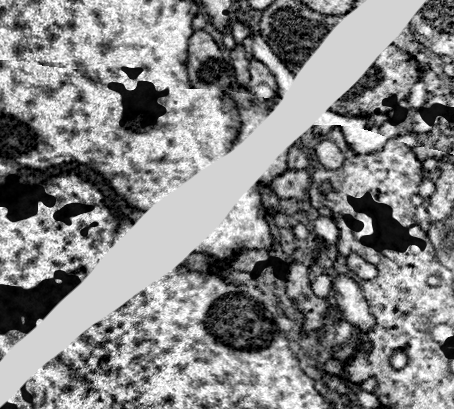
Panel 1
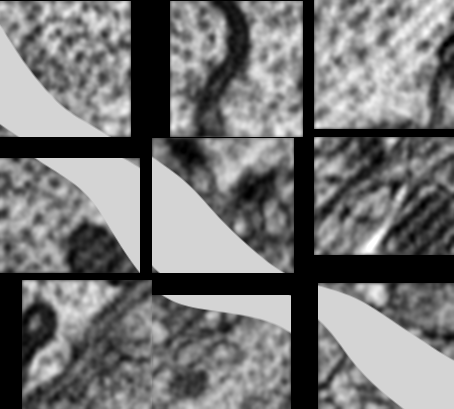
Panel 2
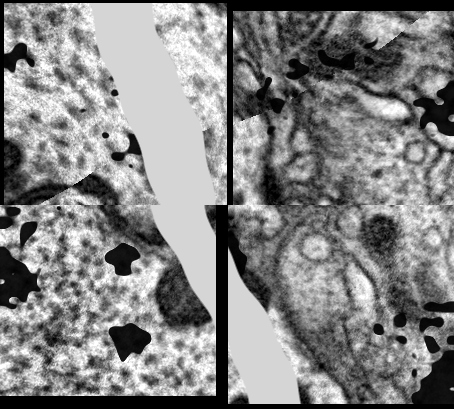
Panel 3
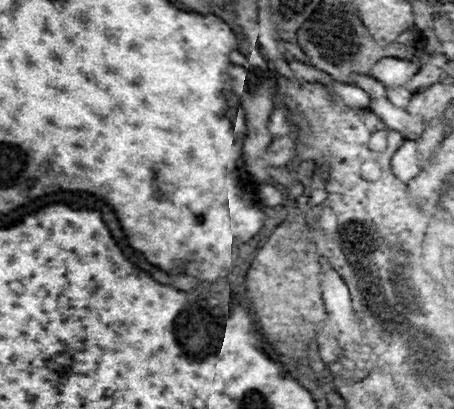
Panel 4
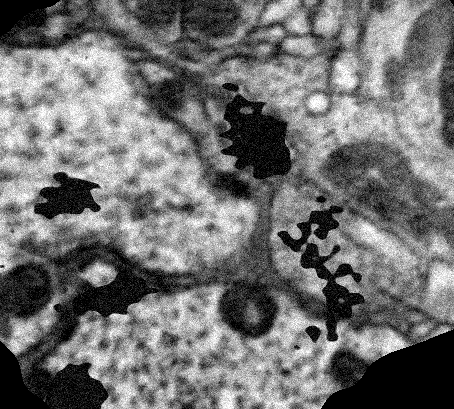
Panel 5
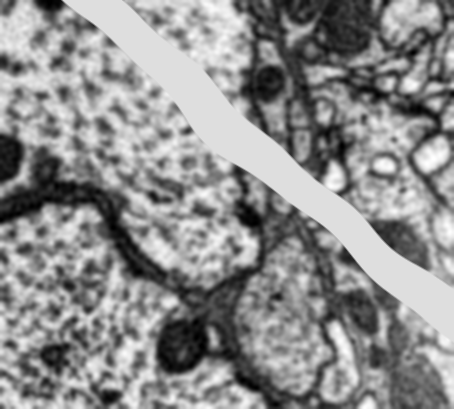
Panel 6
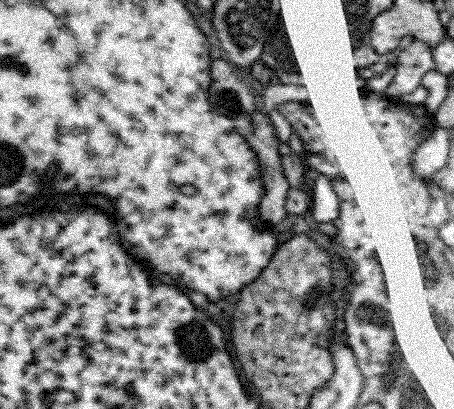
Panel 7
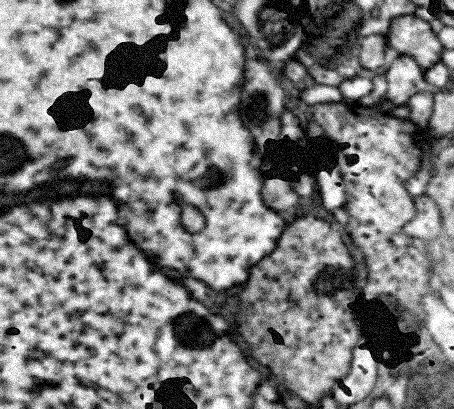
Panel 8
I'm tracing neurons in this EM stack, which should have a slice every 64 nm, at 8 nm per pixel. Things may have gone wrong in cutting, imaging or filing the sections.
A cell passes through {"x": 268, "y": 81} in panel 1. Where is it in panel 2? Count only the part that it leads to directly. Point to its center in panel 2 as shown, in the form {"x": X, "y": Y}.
{"x": 374, "y": 205}

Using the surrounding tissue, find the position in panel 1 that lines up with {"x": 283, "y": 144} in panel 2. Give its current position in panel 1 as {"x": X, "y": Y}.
{"x": 210, "y": 142}

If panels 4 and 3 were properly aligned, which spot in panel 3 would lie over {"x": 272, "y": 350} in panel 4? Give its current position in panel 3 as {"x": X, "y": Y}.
{"x": 305, "y": 345}

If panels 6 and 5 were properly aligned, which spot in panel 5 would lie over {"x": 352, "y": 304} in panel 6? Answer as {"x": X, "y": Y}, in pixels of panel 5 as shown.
{"x": 370, "y": 199}

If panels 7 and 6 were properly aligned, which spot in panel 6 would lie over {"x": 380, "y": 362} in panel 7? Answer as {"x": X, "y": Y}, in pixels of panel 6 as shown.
{"x": 376, "y": 360}

